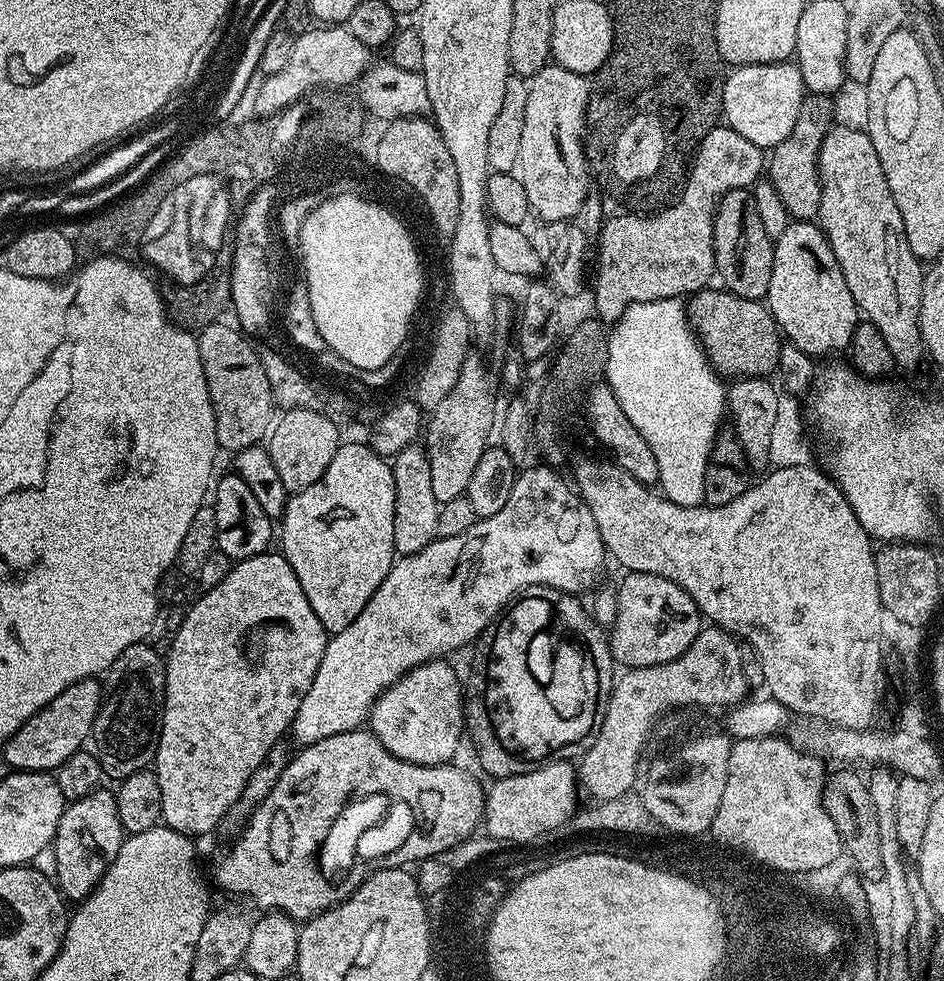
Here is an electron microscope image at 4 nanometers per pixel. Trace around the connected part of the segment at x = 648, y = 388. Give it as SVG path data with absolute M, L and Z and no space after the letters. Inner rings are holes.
M635 297L630 310L619 313L619 319L611 328L612 336L607 337L608 361L604 364L606 383L614 390L622 410L626 410L626 418L634 422L638 434L650 442L650 450L654 450L654 458L658 458L659 491L678 506L701 507L712 446L721 431L720 419L726 416L726 384L692 331L685 301Z

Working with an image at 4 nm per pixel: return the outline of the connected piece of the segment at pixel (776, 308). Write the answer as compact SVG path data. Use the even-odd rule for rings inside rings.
M792 220L772 249L774 270L771 271L766 303L776 320L776 327L788 342L811 358L836 352L839 348L847 349L858 323L858 309L838 266L838 258L834 258L834 250L830 250L830 242L819 223Z

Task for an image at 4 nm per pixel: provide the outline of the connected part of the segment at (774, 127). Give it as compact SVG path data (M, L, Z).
M795 63L741 64L725 75L722 116L727 127L738 130L742 138L750 138L754 146L770 150L794 130L805 95L804 79Z

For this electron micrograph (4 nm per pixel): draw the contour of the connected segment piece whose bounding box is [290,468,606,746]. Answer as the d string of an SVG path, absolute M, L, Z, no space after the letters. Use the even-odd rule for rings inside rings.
M528 468L525 472L523 469L516 477L514 490L510 490L510 502L506 502L506 506L502 506L502 510L498 514L477 519L476 524L470 526L470 530L466 530L462 534L439 537L433 540L432 543L427 544L418 554L401 556L397 559L390 570L390 574L386 574L382 586L378 586L378 590L370 598L370 602L366 602L362 614L358 614L358 618L354 618L354 622L350 622L350 626L346 626L346 630L335 633L329 639L326 650L322 654L322 662L318 666L318 674L314 674L314 682L310 682L310 690L306 690L306 698L302 698L302 706L298 706L298 714L294 714L290 736L297 740L297 745L313 744L322 738L330 738L334 734L357 731L363 725L360 723L363 720L365 723L371 717L372 707L376 699L387 688L394 686L394 682L398 682L405 674L418 666L428 664L432 660L451 657L450 654L455 648L464 648L468 643L471 645L473 642L479 641L480 637L492 627L500 613L524 589L543 586L545 588L557 588L560 592L581 594L580 592L588 591L588 593L591 593L597 587L595 584L599 582L600 575L604 572L604 560L606 561L602 534L598 534L594 514L590 514L590 510L582 497L579 494L577 496L568 496L568 491L573 489L573 485L563 475L556 480L559 474L559 471L552 468Z

